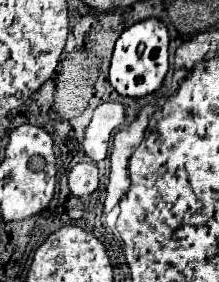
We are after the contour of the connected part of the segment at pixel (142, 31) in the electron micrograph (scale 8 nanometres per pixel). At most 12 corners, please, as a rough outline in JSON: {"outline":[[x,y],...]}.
{"outline":[[158,19],[116,41],[112,87],[146,97],[168,73],[168,31]]}

